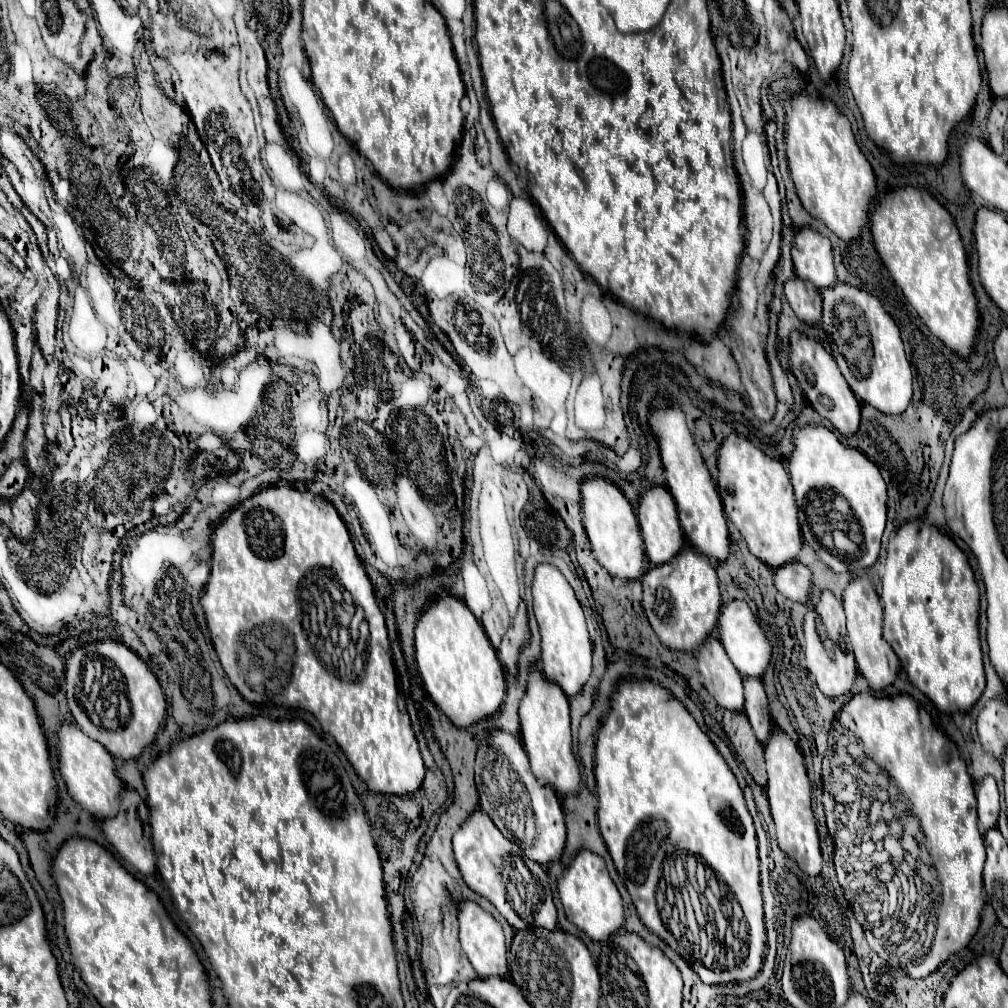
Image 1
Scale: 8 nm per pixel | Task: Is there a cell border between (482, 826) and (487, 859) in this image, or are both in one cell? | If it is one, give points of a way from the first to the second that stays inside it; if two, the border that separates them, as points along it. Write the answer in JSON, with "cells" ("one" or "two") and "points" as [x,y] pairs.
{"cells":"one","points":[[486,843]]}

